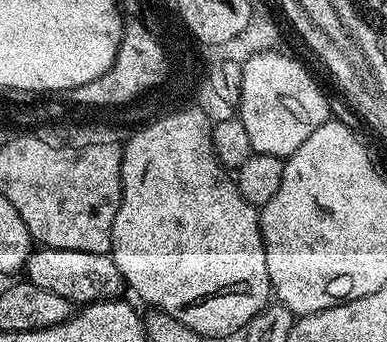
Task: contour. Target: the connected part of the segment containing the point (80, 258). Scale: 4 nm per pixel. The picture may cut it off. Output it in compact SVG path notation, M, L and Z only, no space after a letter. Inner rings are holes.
M41 246L34 249L27 270L32 281L37 285L51 288L51 292L63 292L67 296L71 296L78 304L125 302L129 297L131 297L130 299L134 297L135 283L133 279L109 252L63 248L62 246Z

